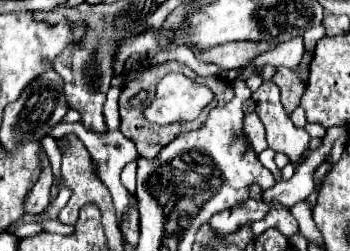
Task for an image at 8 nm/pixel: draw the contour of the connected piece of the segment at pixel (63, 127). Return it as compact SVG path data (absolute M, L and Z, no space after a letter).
M59 122L59 124L55 124L55 128L51 128L51 132L49 132L49 136L53 136L55 140L61 140L61 138L65 138L65 136L69 136L69 134L77 136L77 138L85 144L85 148L89 150L91 158L95 160L95 164L97 164L97 168L99 168L99 178L101 178L101 182L109 188L109 192L111 192L111 196L113 196L113 204L115 208L117 208L117 218L121 220L123 210L137 204L135 196L131 196L131 194L125 190L125 186L121 184L121 180L119 180L119 174L121 174L123 166L125 166L127 162L137 160L135 144L133 144L131 140L127 140L125 136L121 136L121 132L111 132L111 130L107 130L107 132L91 132L89 128L83 128L83 122L75 122L75 124Z

